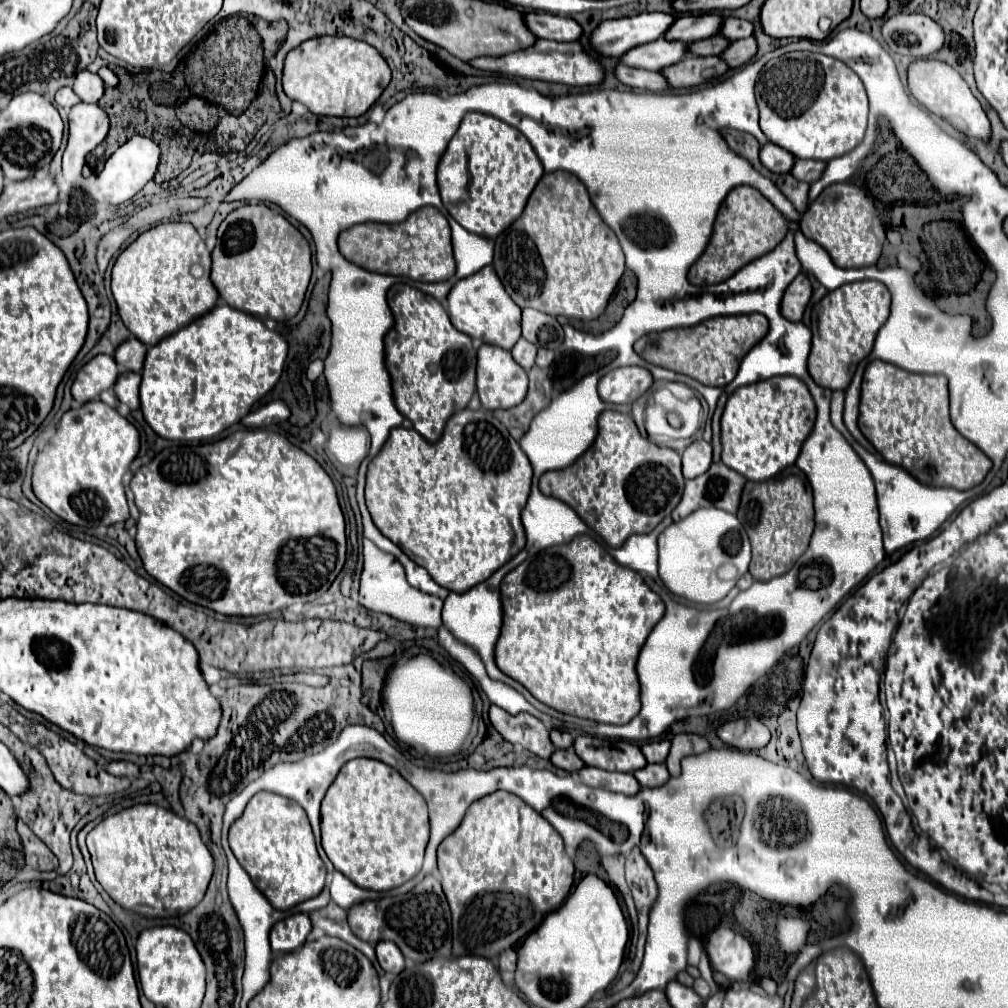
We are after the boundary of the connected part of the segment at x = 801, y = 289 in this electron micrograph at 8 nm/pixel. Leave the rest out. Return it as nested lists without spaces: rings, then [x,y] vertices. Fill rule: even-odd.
[[[798,274],[784,292],[780,312],[790,322],[800,322],[804,308],[812,296],[812,286],[804,274]]]

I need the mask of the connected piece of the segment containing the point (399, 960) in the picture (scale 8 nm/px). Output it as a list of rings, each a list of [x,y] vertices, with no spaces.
[[[380,940],[376,944],[376,956],[378,956],[380,966],[386,972],[392,972],[392,974],[400,974],[402,972],[402,968],[404,968],[404,956],[402,956],[400,948],[394,942]]]

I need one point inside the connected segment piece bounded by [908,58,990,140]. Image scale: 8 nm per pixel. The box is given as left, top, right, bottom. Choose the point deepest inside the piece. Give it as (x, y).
(933, 83)

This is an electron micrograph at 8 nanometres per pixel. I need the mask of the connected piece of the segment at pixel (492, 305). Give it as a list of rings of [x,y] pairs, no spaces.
[[[486,266],[478,274],[462,278],[452,286],[448,292],[448,314],[460,332],[470,338],[480,338],[486,344],[510,350],[520,338],[520,308],[506,294],[506,290],[502,290],[502,282],[498,282],[492,266]]]

